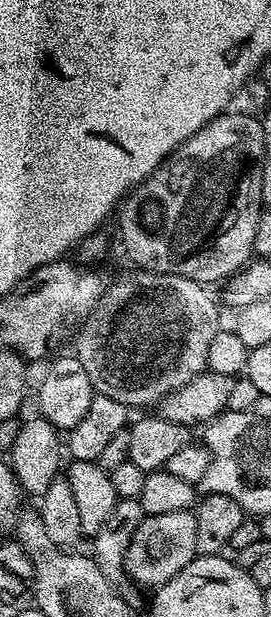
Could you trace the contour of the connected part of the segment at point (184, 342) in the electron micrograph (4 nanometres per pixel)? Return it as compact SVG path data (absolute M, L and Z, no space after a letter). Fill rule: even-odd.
M131 268L131 271L128 274L123 274L115 283L108 285L103 292L103 298L99 302L99 305L95 307L95 311L83 322L81 329L78 331L79 339L75 342L75 350L73 350L74 357L79 359L79 362L85 368L85 376L89 376L91 381L91 387L95 390L96 394L104 394L105 396L113 396L113 400L121 400L121 404L125 404L129 408L135 408L135 406L151 406L153 407L156 404L159 404L163 401L164 398L169 397L175 390L179 390L182 386L189 384L190 381L193 381L195 377L204 373L207 370L207 357L209 356L209 344L213 344L213 336L217 336L221 329L221 323L219 323L219 306L220 303L217 301L215 303L215 298L210 294L208 287L204 283L198 282L197 280L189 280L185 276L177 276L176 274L154 274L151 270L140 270L138 268Z

